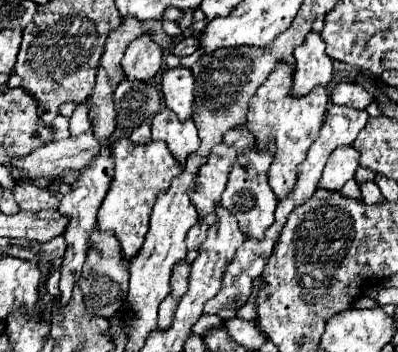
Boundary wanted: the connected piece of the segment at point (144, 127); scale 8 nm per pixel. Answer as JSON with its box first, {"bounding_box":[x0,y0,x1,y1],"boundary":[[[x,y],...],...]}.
{"bounding_box":[130,123,152,145],"boundary":[[[142,123],[142,125],[138,125],[130,135],[130,141],[132,143],[136,143],[136,145],[142,145],[142,143],[150,143],[152,139],[150,139],[150,125],[148,123]]]}

